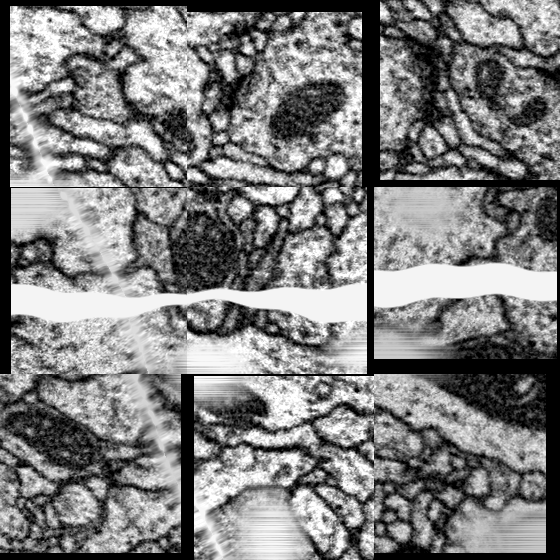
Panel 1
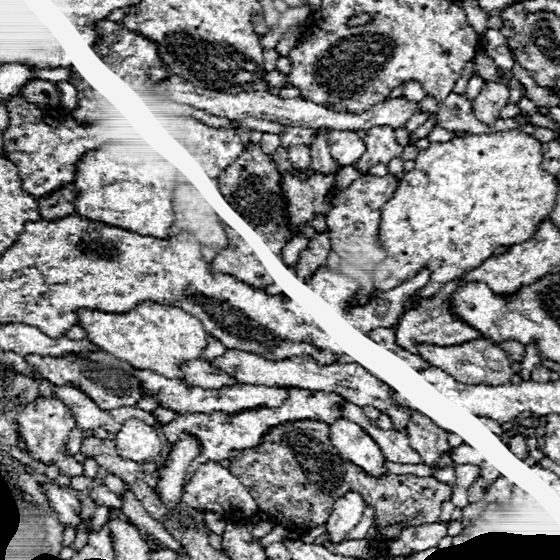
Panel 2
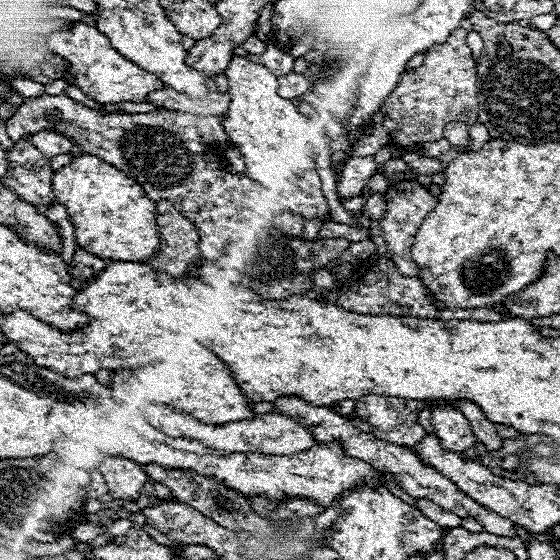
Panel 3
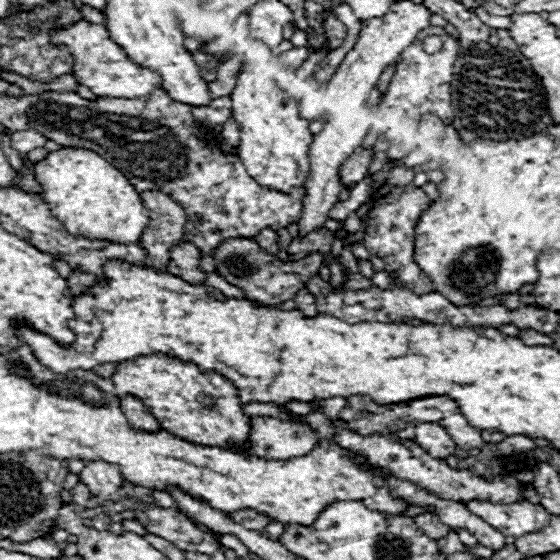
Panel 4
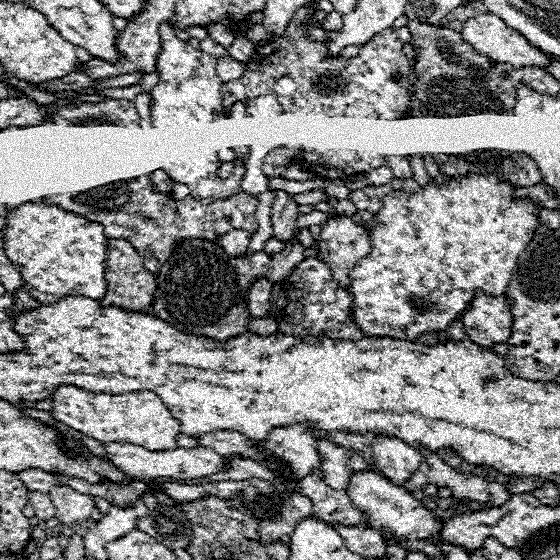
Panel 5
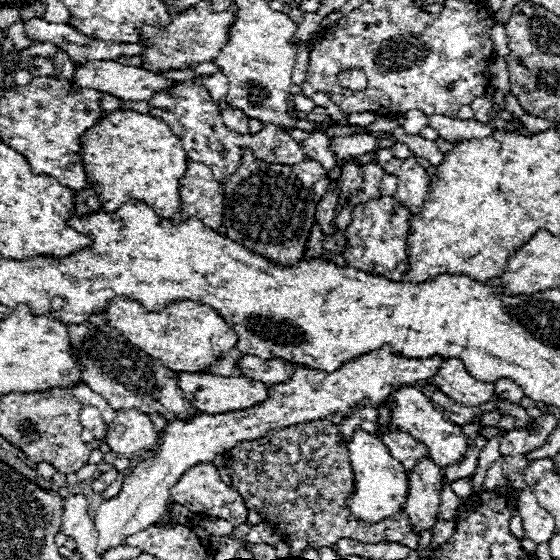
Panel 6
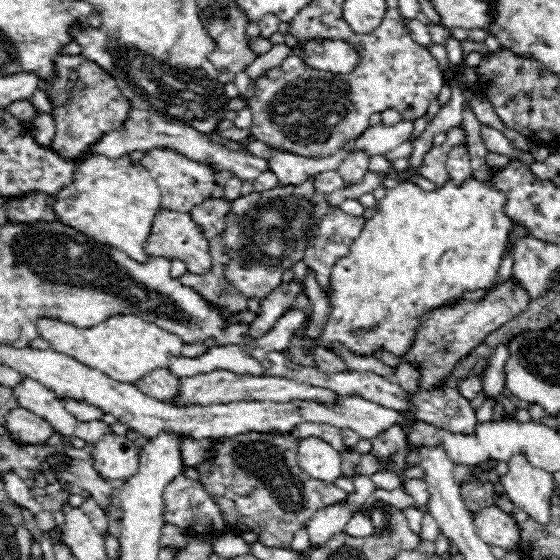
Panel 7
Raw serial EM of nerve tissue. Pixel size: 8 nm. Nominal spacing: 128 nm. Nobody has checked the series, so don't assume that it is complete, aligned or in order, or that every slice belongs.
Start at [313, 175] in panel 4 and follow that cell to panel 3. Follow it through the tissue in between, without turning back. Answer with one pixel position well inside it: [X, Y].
[441, 14]

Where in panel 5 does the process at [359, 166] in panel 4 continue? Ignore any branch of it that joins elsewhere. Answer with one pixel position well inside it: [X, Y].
[285, 212]

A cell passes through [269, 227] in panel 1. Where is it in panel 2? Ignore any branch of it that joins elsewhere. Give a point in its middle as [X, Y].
[320, 150]

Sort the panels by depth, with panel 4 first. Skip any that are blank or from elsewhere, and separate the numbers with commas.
4, 3, 5, 6, 1, 2, 7

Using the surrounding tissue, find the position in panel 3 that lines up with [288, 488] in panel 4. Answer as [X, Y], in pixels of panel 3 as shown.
[306, 487]

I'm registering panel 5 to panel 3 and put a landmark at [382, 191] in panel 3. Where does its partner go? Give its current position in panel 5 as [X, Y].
[321, 220]

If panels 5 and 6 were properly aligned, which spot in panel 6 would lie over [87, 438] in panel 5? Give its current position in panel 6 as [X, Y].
[150, 364]

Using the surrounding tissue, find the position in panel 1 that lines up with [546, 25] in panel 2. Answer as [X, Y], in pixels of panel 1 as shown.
[495, 78]

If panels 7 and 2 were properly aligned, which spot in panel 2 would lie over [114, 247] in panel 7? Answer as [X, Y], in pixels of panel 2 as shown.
[136, 227]

